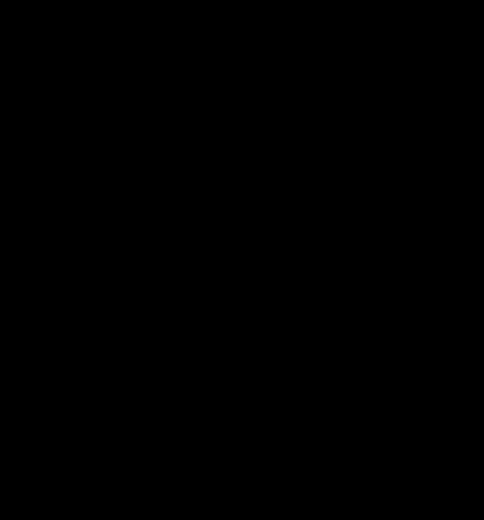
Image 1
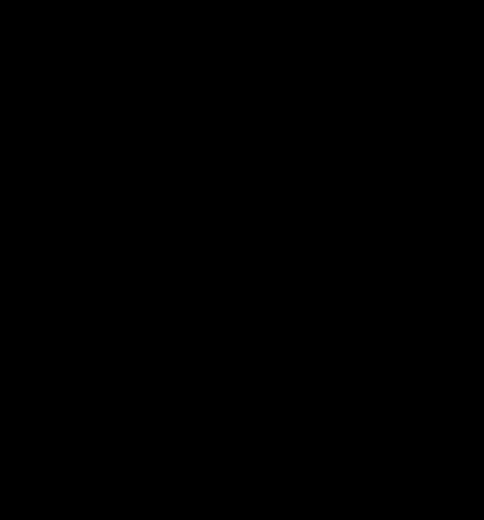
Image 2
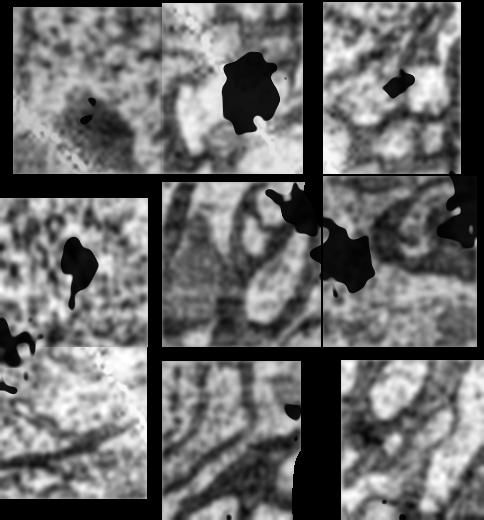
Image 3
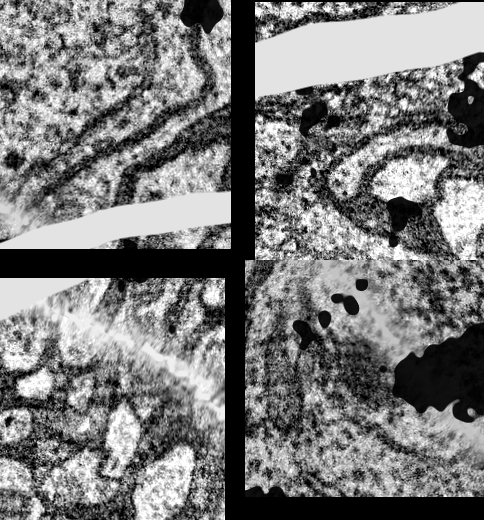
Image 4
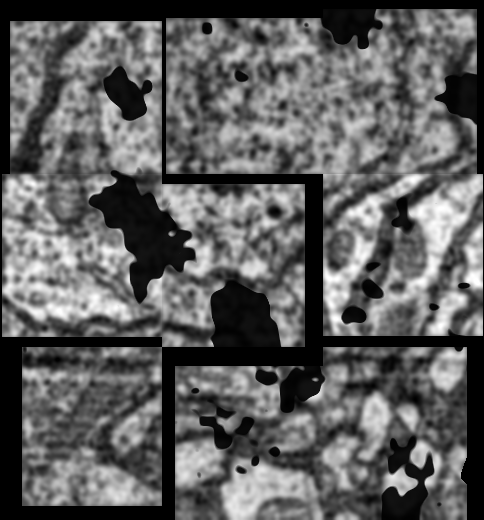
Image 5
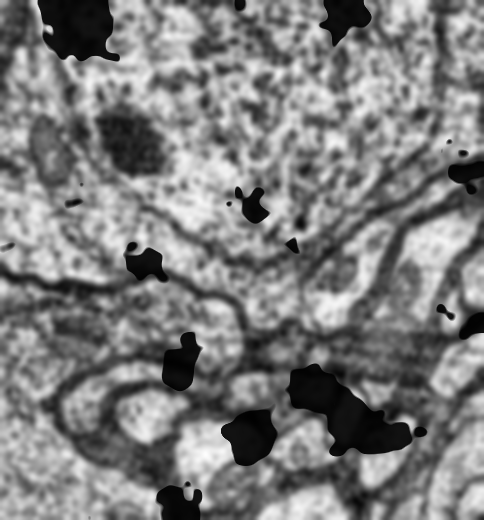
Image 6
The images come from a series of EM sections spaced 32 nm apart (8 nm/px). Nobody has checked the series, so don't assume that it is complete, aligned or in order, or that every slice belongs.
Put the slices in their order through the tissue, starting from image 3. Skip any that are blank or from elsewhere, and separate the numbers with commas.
3, 6, 4, 5

